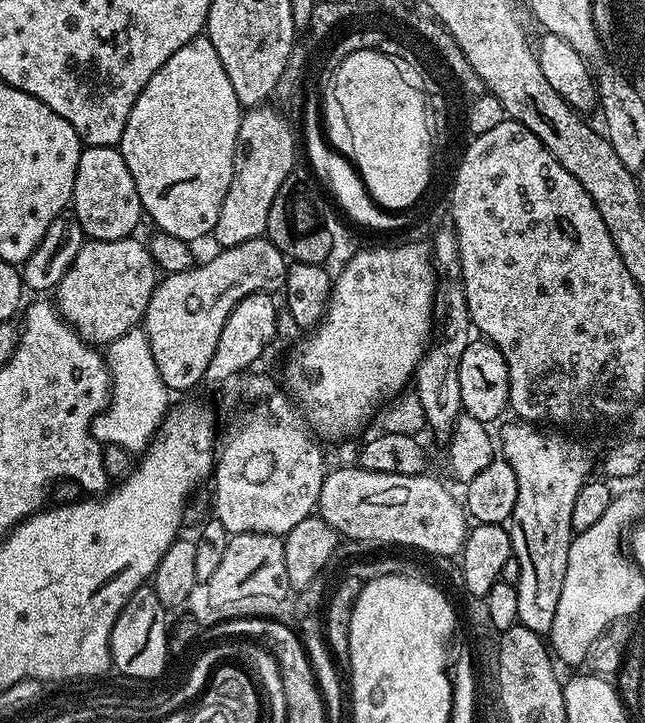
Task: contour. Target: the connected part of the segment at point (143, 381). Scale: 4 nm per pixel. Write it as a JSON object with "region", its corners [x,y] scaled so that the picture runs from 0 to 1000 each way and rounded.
{"region":[[[222,452],[203,454],[189,467],[177,467],[166,477],[167,516],[174,524],[174,552],[166,564],[155,570],[143,585],[143,604],[157,617],[175,614],[192,625],[222,628],[242,607],[242,596],[260,574],[264,541],[245,515],[233,473]]]}

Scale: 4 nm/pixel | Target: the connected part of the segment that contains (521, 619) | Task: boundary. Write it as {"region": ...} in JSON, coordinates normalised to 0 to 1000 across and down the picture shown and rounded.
{"region":[[[825,584],[788,586],[772,598],[772,614],[781,618],[780,635],[797,647],[803,661],[803,694],[797,694],[791,734],[794,739],[794,766],[803,777],[806,793],[798,808],[803,822],[803,862],[828,877],[848,881],[859,866],[859,849],[865,849],[865,827],[871,827],[871,805],[878,805],[878,783],[887,754],[887,712],[896,678],[912,668],[918,636],[899,614],[891,614],[881,603],[854,603],[842,591]]]}

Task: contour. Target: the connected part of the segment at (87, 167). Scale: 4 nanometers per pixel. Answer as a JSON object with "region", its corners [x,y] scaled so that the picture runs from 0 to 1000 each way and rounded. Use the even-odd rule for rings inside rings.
{"region":[[[136,202],[126,209],[121,219],[121,235],[115,246],[110,292],[118,295],[136,332],[197,332],[220,304],[220,289],[214,274],[214,257],[208,257],[208,246],[195,230],[195,219],[189,219],[184,203]]]}

